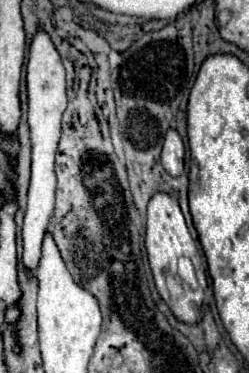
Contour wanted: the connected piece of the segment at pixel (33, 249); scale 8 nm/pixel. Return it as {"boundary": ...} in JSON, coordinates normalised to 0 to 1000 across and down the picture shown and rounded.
{"boundary":[[[153,88],[120,115],[120,153],[112,153],[112,335],[120,335],[120,373],[129,373],[129,480],[112,507],[112,555],[88,603],[96,635],[96,678],[88,700],[112,721],[145,721],[161,700],[161,662],[177,625],[193,619],[201,576],[217,566],[217,507],[225,507],[225,469],[217,469],[217,410],[241,373],[241,319],[265,292],[265,223],[257,223],[257,180],[225,126],[209,121],[193,88]]]}

